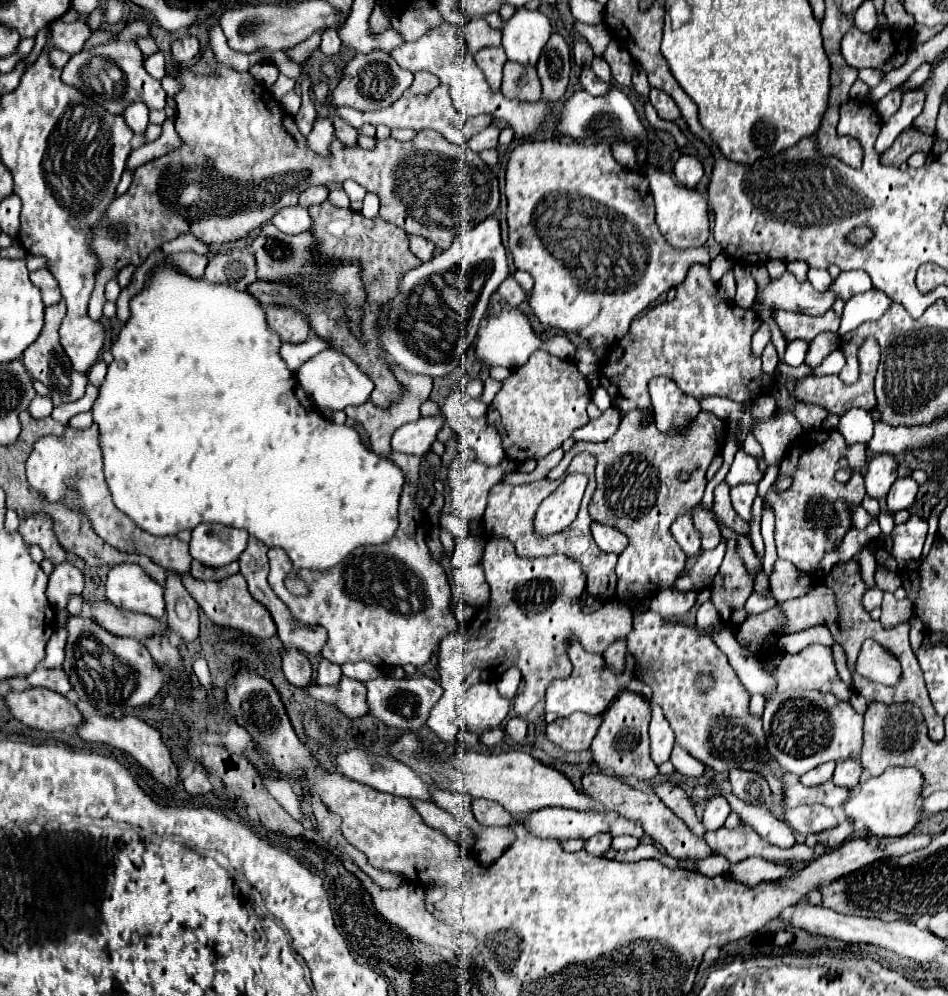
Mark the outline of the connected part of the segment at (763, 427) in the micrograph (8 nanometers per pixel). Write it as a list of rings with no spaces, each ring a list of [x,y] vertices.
[[[776,412],[774,418],[768,422],[756,420],[752,432],[764,450],[764,458],[774,464],[776,458],[782,458],[786,448],[800,436],[802,426],[792,414]]]

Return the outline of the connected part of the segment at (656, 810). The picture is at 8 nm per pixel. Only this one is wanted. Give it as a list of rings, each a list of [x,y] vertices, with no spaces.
[[[592,772],[592,774],[586,774],[582,778],[582,788],[584,792],[598,800],[606,810],[614,810],[618,812],[620,816],[628,818],[628,820],[634,820],[634,822],[640,822],[642,828],[646,830],[648,836],[652,836],[656,842],[660,842],[666,852],[684,862],[684,860],[702,860],[706,856],[710,856],[710,848],[708,844],[702,840],[702,838],[696,838],[688,826],[654,794],[654,792],[642,792],[642,790],[636,790],[632,786],[628,786],[626,782],[622,782],[620,778],[616,776],[606,776],[602,772]]]

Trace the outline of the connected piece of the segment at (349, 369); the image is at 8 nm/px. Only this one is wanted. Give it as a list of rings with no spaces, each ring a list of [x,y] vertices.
[[[322,350],[320,354],[316,354],[314,358],[306,360],[298,372],[298,384],[304,388],[304,392],[308,394],[308,398],[320,408],[320,410],[344,410],[346,406],[358,406],[364,404],[370,396],[370,392],[374,390],[372,380],[360,372],[360,368],[342,352],[338,350]]]

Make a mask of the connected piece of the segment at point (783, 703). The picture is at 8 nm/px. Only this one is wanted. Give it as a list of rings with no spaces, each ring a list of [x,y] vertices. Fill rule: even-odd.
[[[788,690],[788,694],[772,694],[770,700],[766,700],[762,720],[764,734],[768,736],[768,754],[776,758],[786,772],[798,776],[828,760],[838,762],[858,756],[864,742],[862,716],[830,692]]]

